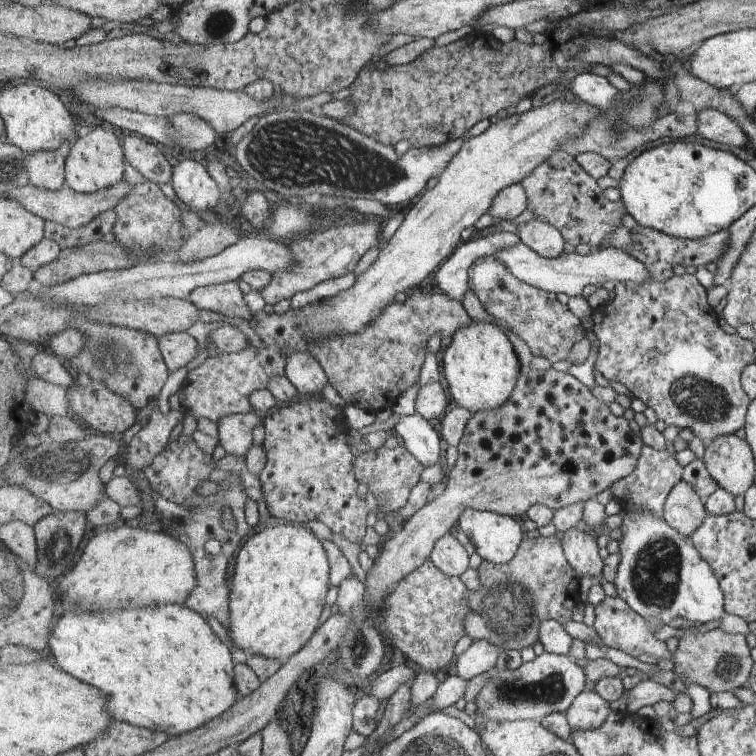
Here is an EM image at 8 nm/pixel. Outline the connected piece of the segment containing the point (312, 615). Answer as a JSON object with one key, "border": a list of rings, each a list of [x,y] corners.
{"border":[[[297,522],[273,528],[265,527],[262,532],[251,536],[238,551],[236,559],[230,597],[232,624],[228,630],[229,640],[247,656],[259,654],[286,663],[317,633],[321,614],[325,610],[330,570],[331,563],[324,541],[319,540],[309,528],[299,526]]]}

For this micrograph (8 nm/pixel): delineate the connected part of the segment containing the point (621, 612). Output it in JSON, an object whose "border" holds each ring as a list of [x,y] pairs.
{"border":[[[616,596],[615,598],[606,597],[595,608],[596,620],[593,628],[600,636],[602,642],[609,649],[616,649],[625,652],[635,659],[641,654],[648,654],[658,659],[671,659],[675,664],[674,655],[669,652],[667,644],[664,641],[657,640],[653,636],[651,628],[645,618],[642,618],[623,598]]]}

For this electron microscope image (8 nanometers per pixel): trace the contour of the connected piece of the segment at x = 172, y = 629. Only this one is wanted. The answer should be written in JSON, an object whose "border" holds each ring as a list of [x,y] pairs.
{"border":[[[185,604],[151,608],[81,612],[65,609],[50,638],[49,651],[62,670],[95,686],[108,700],[108,712],[117,721],[165,732],[169,738],[194,732],[226,714],[239,700],[233,654],[203,615]]]}

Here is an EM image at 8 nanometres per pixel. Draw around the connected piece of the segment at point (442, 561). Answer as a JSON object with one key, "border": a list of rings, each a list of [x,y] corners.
{"border":[[[451,533],[437,542],[430,560],[439,570],[450,576],[461,576],[469,569],[469,554]]]}

